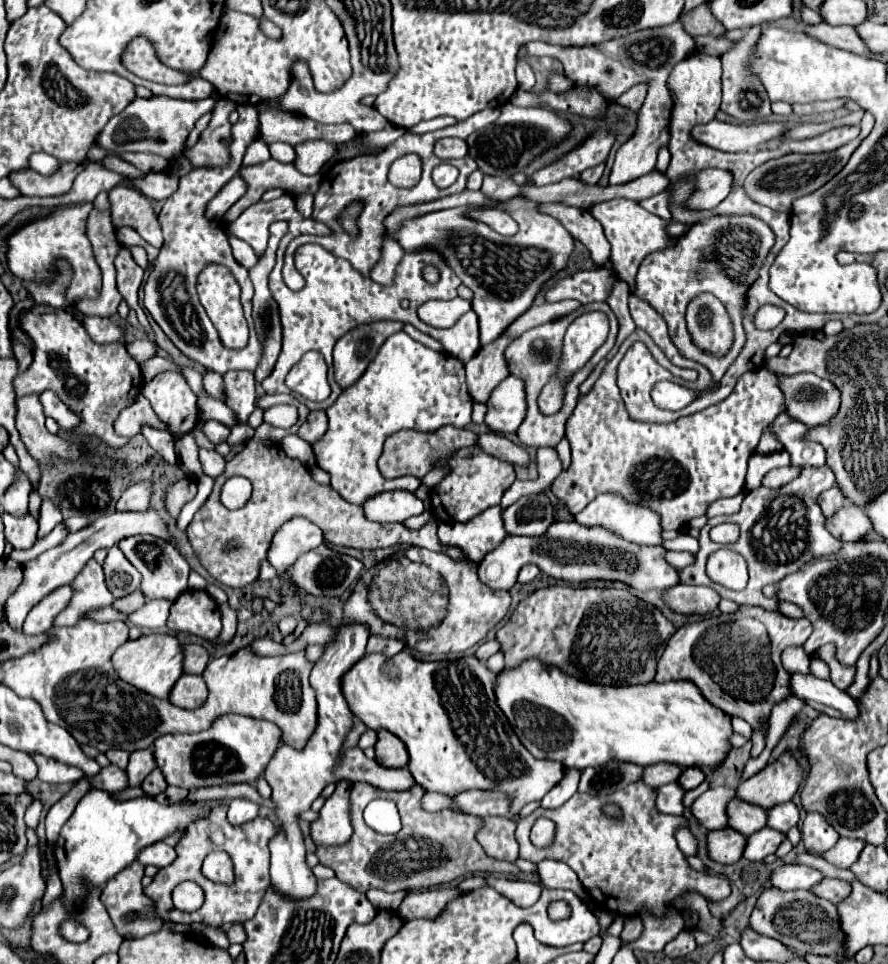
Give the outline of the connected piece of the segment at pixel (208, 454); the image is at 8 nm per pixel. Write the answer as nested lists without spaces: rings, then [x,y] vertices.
[[[199,450],[199,460],[201,460],[201,466],[203,466],[203,474],[215,478],[223,472],[225,468],[225,460],[223,456],[219,456],[215,450]]]

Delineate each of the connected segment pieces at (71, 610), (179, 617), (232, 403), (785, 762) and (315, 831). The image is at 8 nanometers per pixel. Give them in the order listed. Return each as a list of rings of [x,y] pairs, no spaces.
[[[93,558],[85,564],[83,572],[75,576],[75,580],[71,582],[71,590],[71,604],[53,620],[53,626],[73,626],[79,618],[85,616],[85,612],[101,606],[111,606],[111,602],[115,600],[105,586],[101,564]]]
[[[187,590],[173,602],[167,628],[215,640],[221,632],[219,606],[205,590]]]
[[[247,370],[225,372],[223,392],[225,392],[225,404],[233,410],[237,424],[245,424],[255,408],[255,398],[257,398],[253,374]]]
[[[785,754],[777,762],[767,764],[755,776],[743,780],[739,784],[739,788],[737,788],[737,798],[747,800],[747,804],[759,804],[759,806],[763,806],[763,810],[769,810],[769,808],[773,808],[777,804],[783,804],[783,802],[789,802],[793,798],[793,794],[799,788],[801,776],[803,776],[803,770],[797,766],[797,760],[793,756],[789,756],[789,754]]]
[[[341,780],[335,792],[327,798],[319,812],[319,820],[311,824],[311,836],[315,844],[343,844],[351,838],[349,822],[349,782]]]

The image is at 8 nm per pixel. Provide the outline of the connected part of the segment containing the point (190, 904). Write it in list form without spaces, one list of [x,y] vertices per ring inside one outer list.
[[[183,882],[173,890],[173,904],[179,910],[195,912],[204,902],[204,892],[195,882]]]

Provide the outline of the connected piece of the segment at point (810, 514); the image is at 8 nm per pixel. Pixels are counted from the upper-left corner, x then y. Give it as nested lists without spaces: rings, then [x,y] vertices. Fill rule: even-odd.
[[[827,466],[819,468],[803,468],[801,474],[791,480],[791,484],[785,484],[779,490],[771,488],[757,488],[747,492],[741,510],[733,516],[717,516],[709,518],[709,522],[701,528],[699,536],[699,552],[695,556],[695,562],[679,572],[683,584],[705,584],[711,586],[719,592],[721,598],[733,600],[737,604],[749,604],[749,606],[761,606],[765,610],[777,610],[777,598],[765,598],[763,596],[763,586],[775,584],[781,578],[785,578],[791,572],[797,572],[803,564],[807,564],[813,558],[837,552],[841,548],[841,542],[835,540],[827,530],[825,530],[825,516],[821,514],[821,508],[817,504],[819,492],[831,488],[835,484],[835,474]],[[721,522],[731,522],[741,528],[739,540],[735,544],[715,544],[709,538],[709,530]],[[719,548],[729,548],[739,552],[747,560],[749,568],[749,582],[747,588],[741,592],[733,592],[729,588],[717,586],[705,572],[705,562],[707,556]]]

